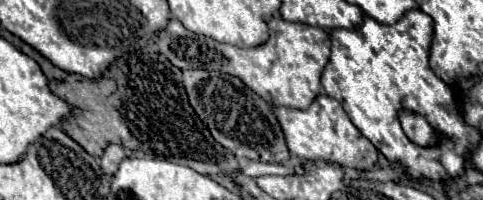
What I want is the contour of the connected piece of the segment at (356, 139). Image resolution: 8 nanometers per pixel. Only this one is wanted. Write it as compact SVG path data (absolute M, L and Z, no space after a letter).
M321 93L307 111L291 109L291 107L273 107L275 115L285 133L287 147L293 157L309 159L309 161L329 161L341 167L353 167L357 171L371 169L377 163L379 151L373 143L361 135L361 131L351 123L349 115L341 107L339 101Z

